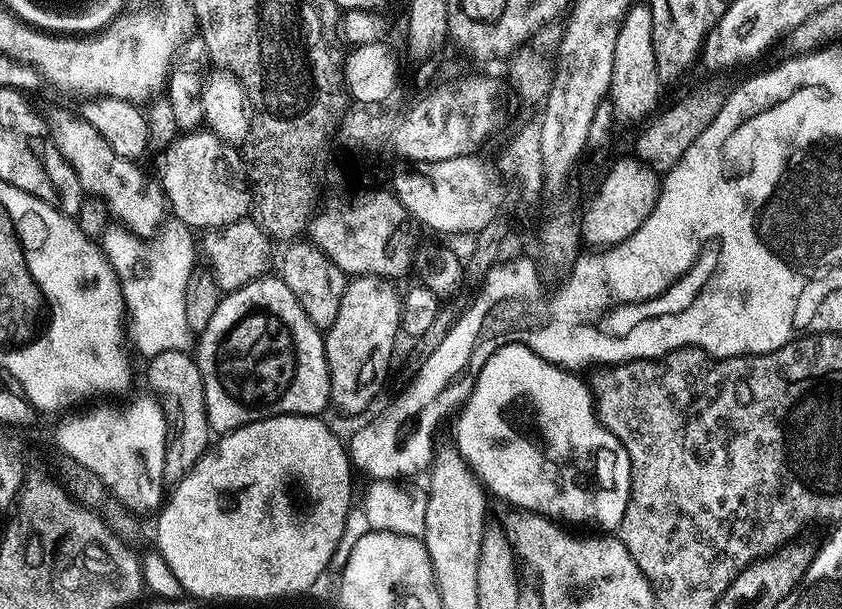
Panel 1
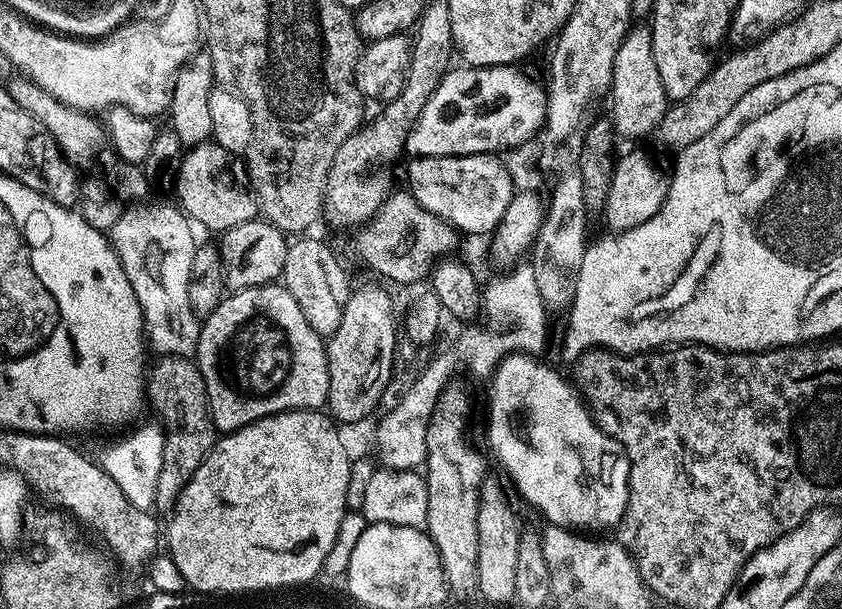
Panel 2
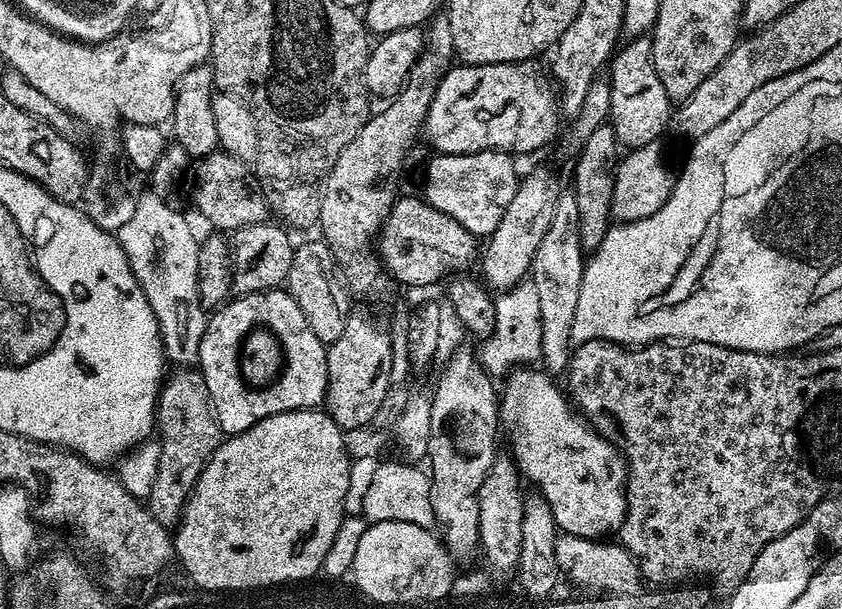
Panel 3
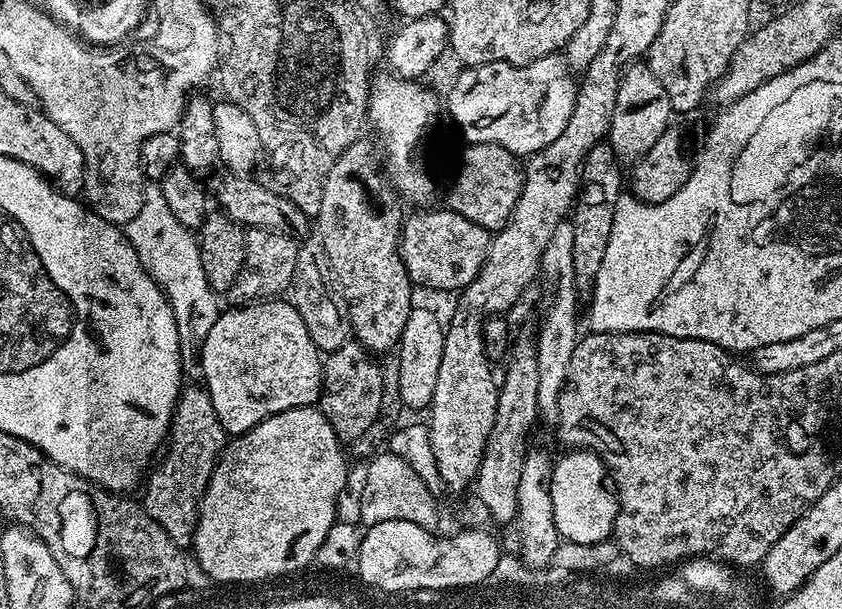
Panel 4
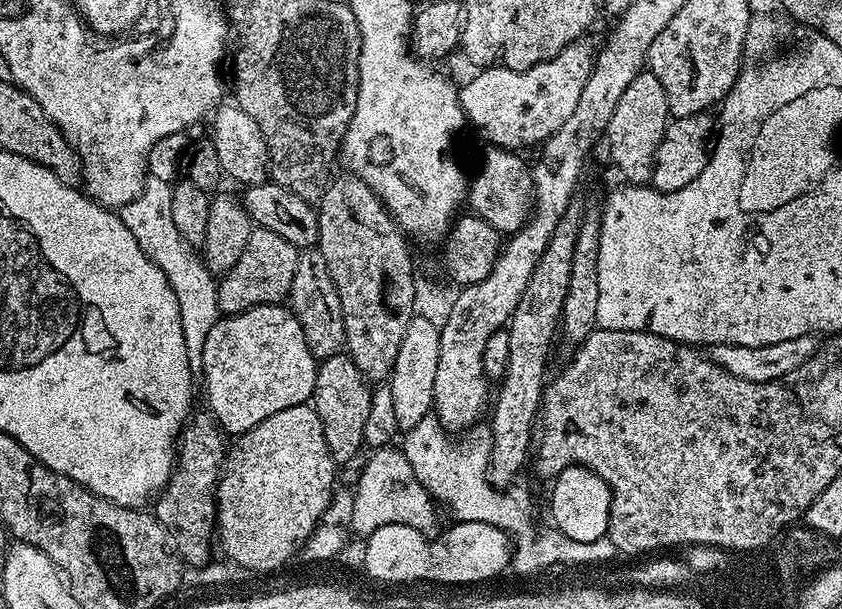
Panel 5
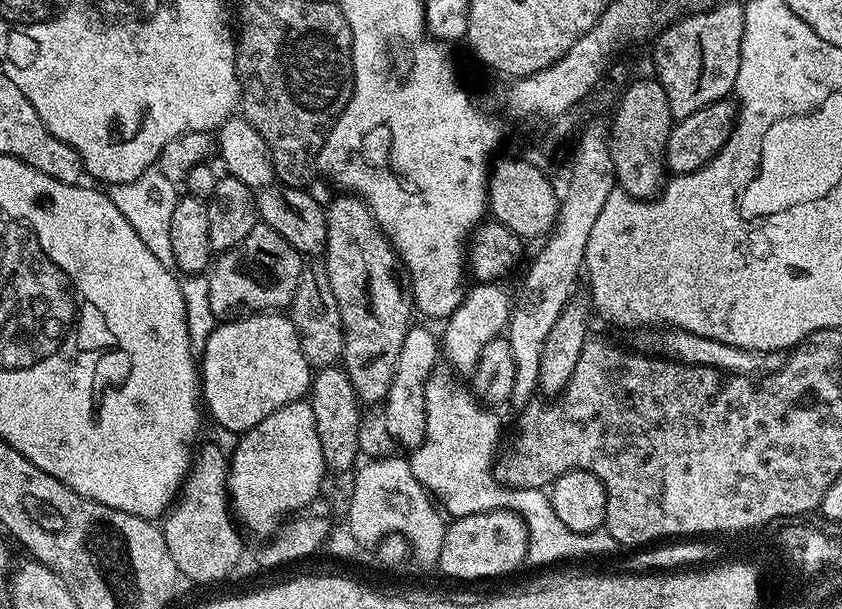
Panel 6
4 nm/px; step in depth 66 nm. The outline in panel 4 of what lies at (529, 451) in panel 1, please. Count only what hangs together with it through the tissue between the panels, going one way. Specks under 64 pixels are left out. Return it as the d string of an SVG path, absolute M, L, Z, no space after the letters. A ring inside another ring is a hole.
M568 450L565 453L561 460L557 459L553 463L550 482L557 534L570 543L594 544L607 541L612 535L618 505L606 479L604 464L593 452Z

